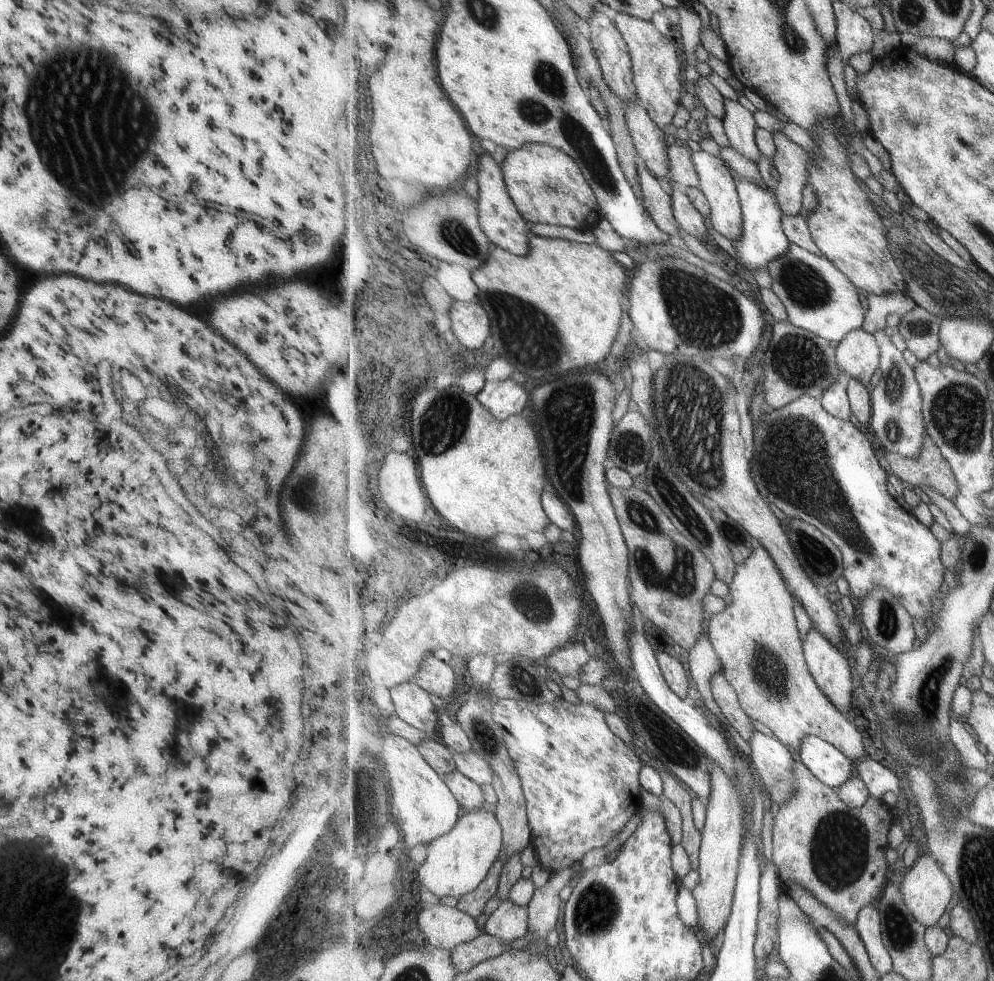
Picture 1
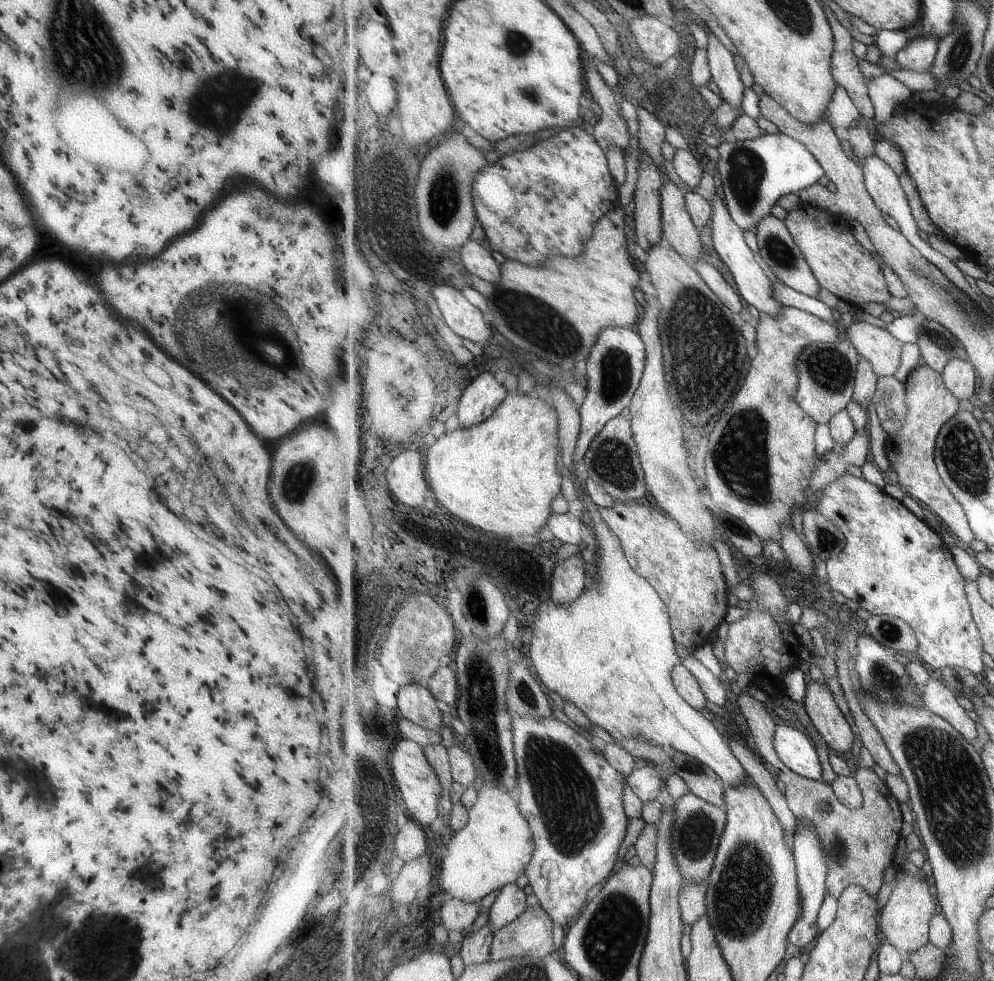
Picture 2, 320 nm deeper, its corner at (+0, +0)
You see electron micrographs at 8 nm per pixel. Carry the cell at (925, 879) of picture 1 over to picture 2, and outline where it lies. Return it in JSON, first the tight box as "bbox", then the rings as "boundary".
{"bbox":[880,877,937,956],"boundary":[[[907,877],[897,882],[881,912],[880,926],[885,940],[896,946],[905,956],[930,942],[930,926],[937,910],[931,887],[917,877]]]}

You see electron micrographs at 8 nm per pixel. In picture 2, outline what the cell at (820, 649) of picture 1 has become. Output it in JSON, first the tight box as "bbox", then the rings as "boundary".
{"bbox":[805,678,853,754],"boundary":[[[808,678],[805,710],[811,723],[822,735],[829,748],[847,754],[853,748],[853,730],[841,712],[831,689]]]}

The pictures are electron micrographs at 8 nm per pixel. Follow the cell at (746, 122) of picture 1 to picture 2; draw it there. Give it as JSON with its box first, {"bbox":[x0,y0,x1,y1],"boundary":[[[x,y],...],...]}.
{"bbox":[707,33,746,109],"boundary":[[[713,33],[709,34],[707,49],[712,80],[719,88],[720,98],[741,109],[746,86],[736,63],[736,55]]]}

